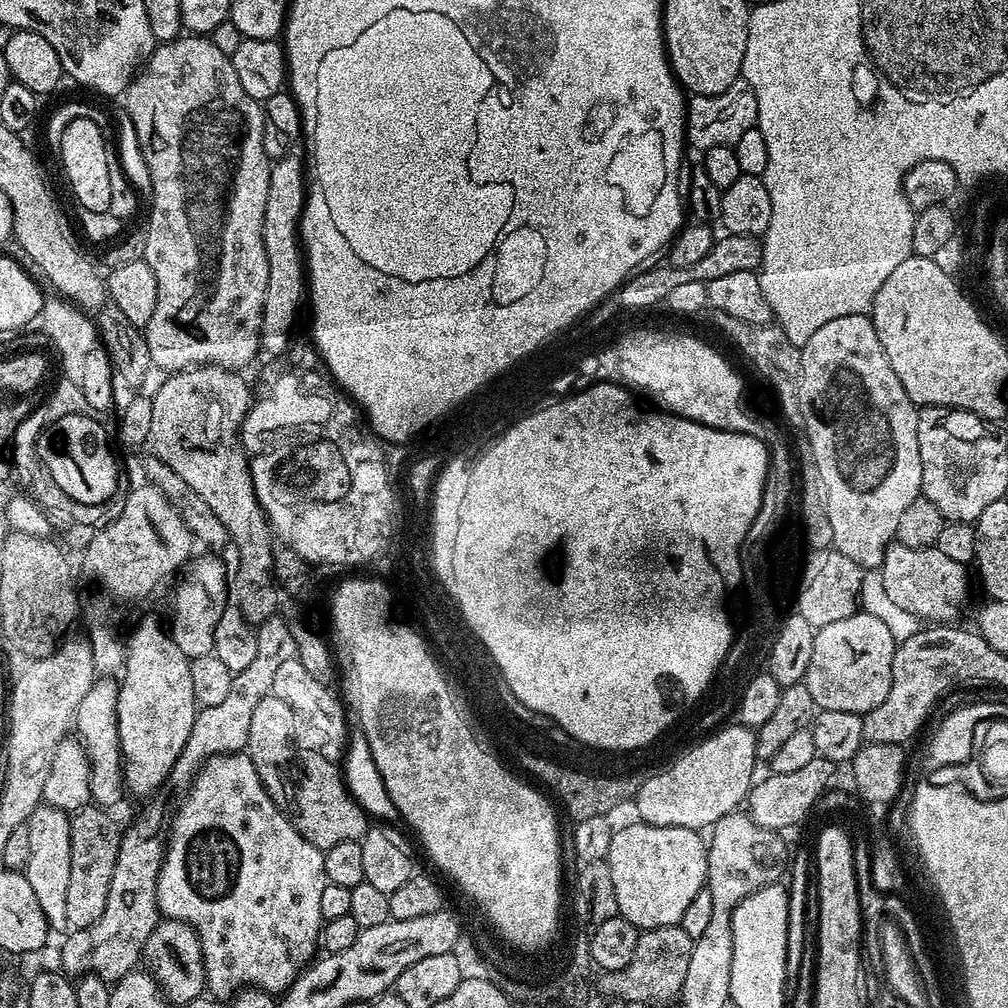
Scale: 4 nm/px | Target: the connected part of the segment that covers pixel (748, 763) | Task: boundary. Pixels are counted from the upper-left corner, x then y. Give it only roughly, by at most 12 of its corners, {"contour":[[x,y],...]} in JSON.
{"contour":[[739,722],[641,783],[643,823],[708,830],[747,801],[756,733]]}

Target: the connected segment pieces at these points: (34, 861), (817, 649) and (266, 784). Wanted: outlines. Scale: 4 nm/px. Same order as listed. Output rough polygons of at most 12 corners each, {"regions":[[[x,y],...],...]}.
{"regions":[[[69,813],[31,814],[26,875],[51,927],[69,927]],[[863,610],[817,628],[817,709],[867,714],[890,692],[897,643]],[[266,695],[246,754],[315,848],[360,840],[370,817],[341,769],[298,746],[297,718]]]}

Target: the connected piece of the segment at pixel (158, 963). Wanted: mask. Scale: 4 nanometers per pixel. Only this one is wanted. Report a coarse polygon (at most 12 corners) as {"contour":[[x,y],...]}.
{"contour":[[161,919],[142,964],[173,1005],[205,995],[204,952]]}

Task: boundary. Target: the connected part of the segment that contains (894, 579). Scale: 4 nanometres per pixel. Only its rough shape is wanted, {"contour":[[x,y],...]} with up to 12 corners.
{"contour":[[889,544],[886,594],[921,622],[948,622],[965,565],[936,547]]}

